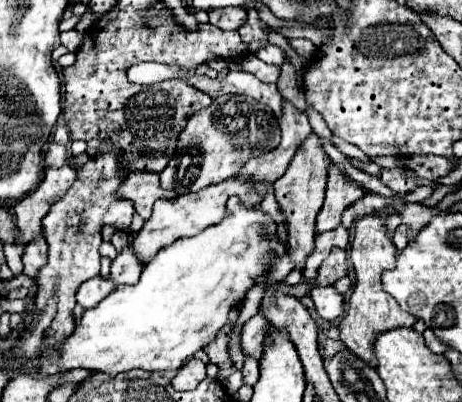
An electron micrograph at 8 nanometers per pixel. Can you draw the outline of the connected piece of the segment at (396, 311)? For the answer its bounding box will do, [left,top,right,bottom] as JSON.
[338,213,416,367]

